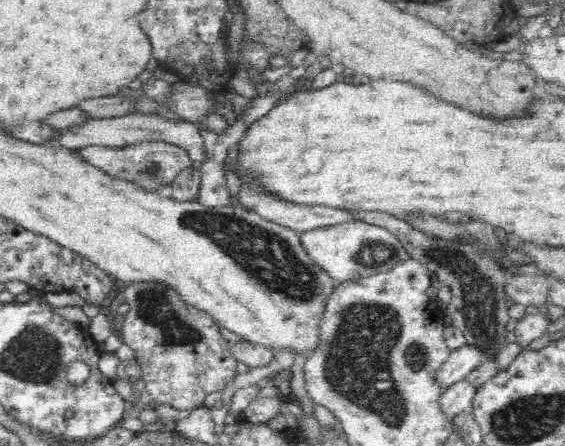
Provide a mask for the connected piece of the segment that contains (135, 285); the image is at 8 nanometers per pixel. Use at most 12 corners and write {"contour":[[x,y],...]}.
{"contour":[[130,282],[121,338],[155,404],[193,411],[234,380],[221,322]]}

